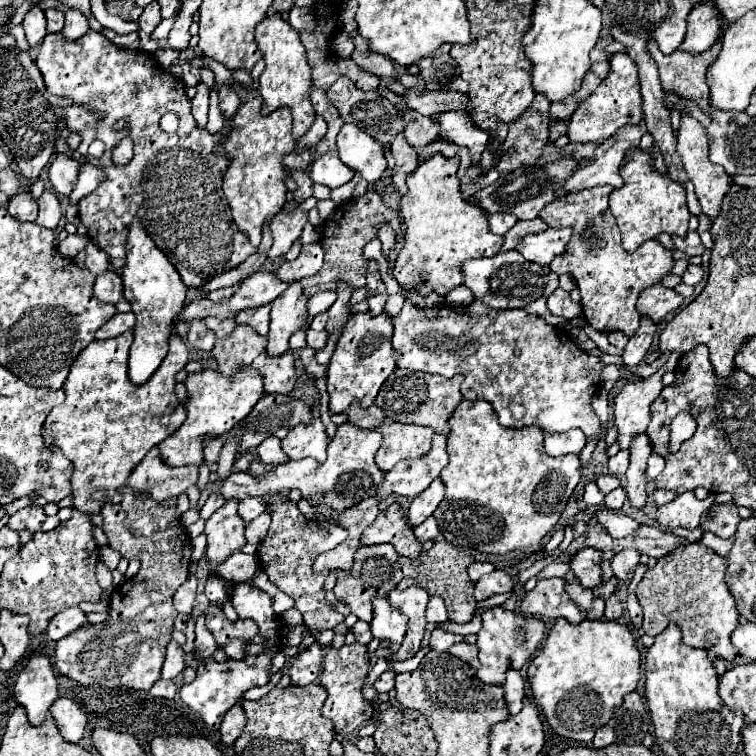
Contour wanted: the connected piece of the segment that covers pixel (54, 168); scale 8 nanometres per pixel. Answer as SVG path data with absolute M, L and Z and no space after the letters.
M53 153L53 163L49 165L49 181L53 189L61 195L69 195L75 181L77 181L79 163L73 157L67 157L63 153Z

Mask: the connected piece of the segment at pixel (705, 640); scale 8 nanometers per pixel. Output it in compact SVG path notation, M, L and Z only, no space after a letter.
M699 543L675 549L673 553L657 559L657 565L645 571L639 587L635 589L643 607L643 631L655 637L667 627L667 623L675 623L683 633L683 643L707 649L715 657L735 659L737 651L729 637L739 623L739 613L725 583L725 571L727 561Z

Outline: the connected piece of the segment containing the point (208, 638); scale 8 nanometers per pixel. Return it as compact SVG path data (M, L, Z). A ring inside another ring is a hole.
M201 613L195 622L195 650L202 658L212 657L218 649L213 634L205 627L205 615Z

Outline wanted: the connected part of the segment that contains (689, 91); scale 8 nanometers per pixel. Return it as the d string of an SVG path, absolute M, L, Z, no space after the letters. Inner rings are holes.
M717 41L707 53L683 53L675 51L671 55L663 55L657 49L657 43L647 43L651 57L659 67L661 85L665 91L679 91L681 97L691 99L703 107L705 113L711 111L709 107L709 87L707 87L707 69L715 61L721 43Z

